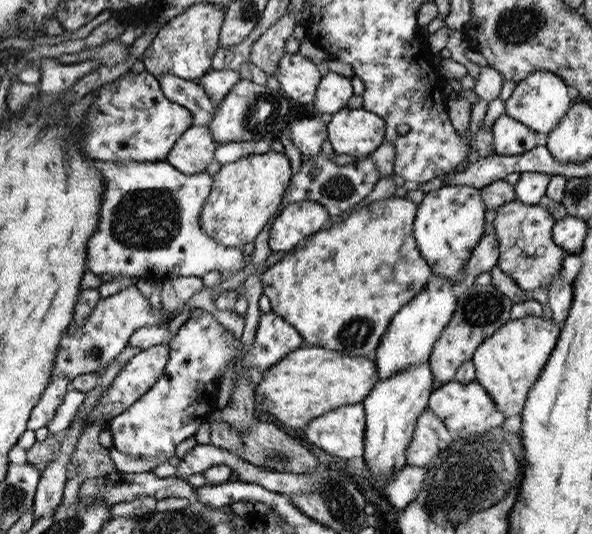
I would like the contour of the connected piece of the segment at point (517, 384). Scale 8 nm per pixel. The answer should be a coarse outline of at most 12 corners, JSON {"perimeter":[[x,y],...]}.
{"perimeter":[[528,316],[471,359],[506,417],[521,415],[560,328]]}

